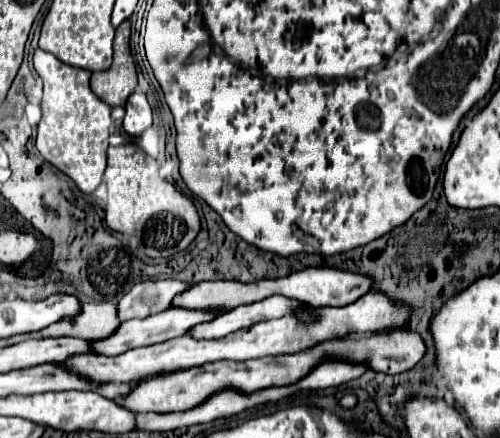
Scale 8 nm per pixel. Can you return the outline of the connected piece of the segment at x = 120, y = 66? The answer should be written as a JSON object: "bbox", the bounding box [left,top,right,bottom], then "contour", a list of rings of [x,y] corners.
{"bbox":[91,20,137,106],"contour":[[[125,20],[115,32],[115,54],[111,68],[103,72],[93,72],[91,76],[91,90],[109,106],[125,106],[129,94],[137,86],[137,70],[129,50],[129,34],[131,24]]]}

